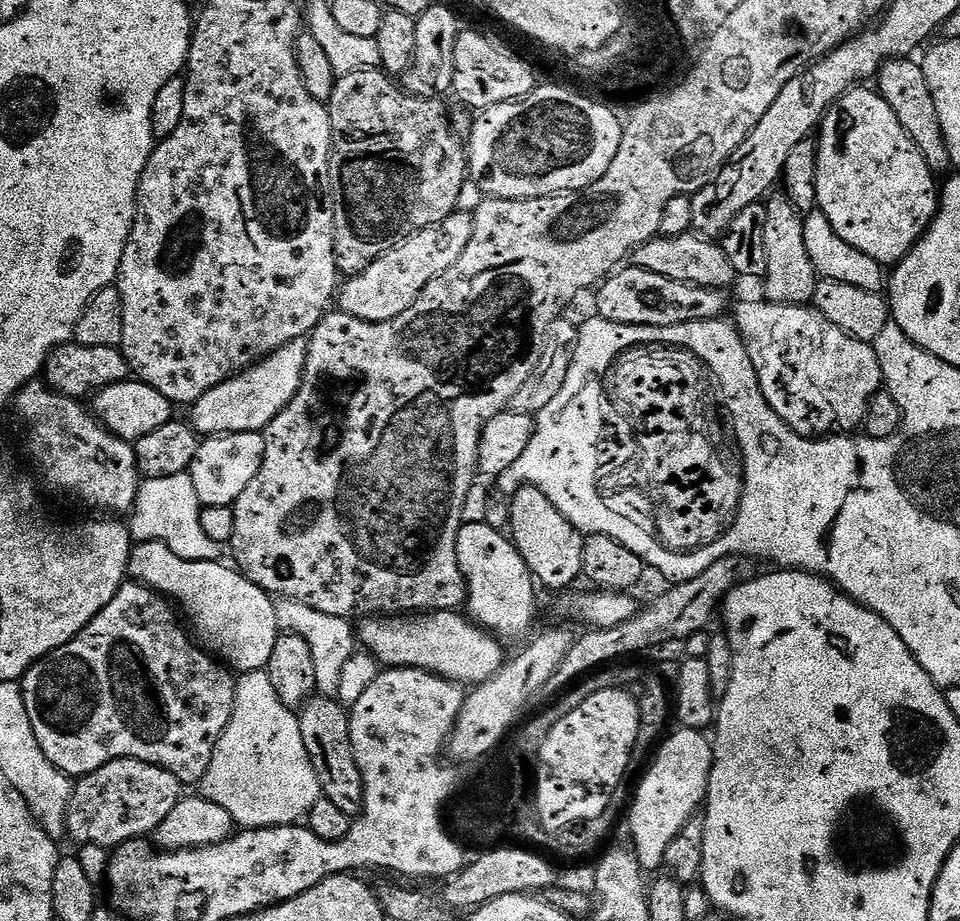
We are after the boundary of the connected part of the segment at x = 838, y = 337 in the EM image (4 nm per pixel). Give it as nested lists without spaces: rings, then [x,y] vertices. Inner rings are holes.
[[[740,304],[736,308],[734,327],[744,340],[758,374],[758,382],[766,402],[799,434],[809,438],[817,434],[852,434],[863,425],[864,416],[877,392],[884,384],[882,366],[875,347],[869,341],[855,340],[850,334],[838,330],[815,307],[798,304]]]

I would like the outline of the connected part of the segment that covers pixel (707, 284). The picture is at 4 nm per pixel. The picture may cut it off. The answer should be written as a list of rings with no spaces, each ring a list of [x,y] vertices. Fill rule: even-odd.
[[[693,230],[677,236],[657,235],[647,240],[642,246],[632,251],[631,263],[642,270],[651,270],[653,274],[662,274],[662,278],[674,278],[674,282],[697,284],[703,288],[731,289],[731,284],[738,280],[730,258],[726,258],[723,243],[712,238],[705,238]]]

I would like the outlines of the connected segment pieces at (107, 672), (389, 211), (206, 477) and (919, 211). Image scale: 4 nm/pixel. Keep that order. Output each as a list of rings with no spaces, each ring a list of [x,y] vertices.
[[[126,582],[73,640],[43,656],[22,677],[34,738],[38,738],[42,754],[58,770],[79,778],[115,760],[141,760],[170,770],[181,785],[199,785],[230,722],[230,714],[234,714],[237,677],[209,655],[183,623],[176,621],[171,607],[153,588]]]
[[[380,68],[358,70],[354,74],[346,74],[337,79],[334,94],[326,102],[326,107],[332,123],[332,178],[338,189],[338,203],[334,214],[334,226],[336,227],[334,230],[334,258],[336,259],[337,273],[341,277],[357,276],[382,254],[386,254],[402,242],[406,242],[406,238],[426,230],[432,224],[440,224],[446,218],[450,218],[452,212],[457,211],[458,198],[462,194],[465,184],[469,183],[470,180],[468,153],[465,141],[462,138],[460,141],[461,133],[458,131],[453,117],[451,115],[448,117],[448,108],[440,100],[443,99],[412,95]]]
[[[225,432],[222,436],[201,439],[190,469],[194,478],[194,490],[198,493],[198,502],[206,508],[231,508],[236,503],[238,494],[242,494],[242,490],[246,490],[246,486],[250,486],[250,482],[258,478],[263,457],[263,432]]]
[[[868,86],[850,89],[828,111],[818,129],[818,202],[817,209],[830,218],[834,234],[842,242],[850,242],[854,250],[870,254],[880,264],[895,266],[912,252],[936,217],[938,207],[938,180],[930,170],[922,150],[914,146],[910,134],[902,130],[902,122],[886,106],[879,91]]]

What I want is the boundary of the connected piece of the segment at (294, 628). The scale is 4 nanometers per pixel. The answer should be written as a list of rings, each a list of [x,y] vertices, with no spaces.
[[[281,599],[276,604],[276,617],[285,633],[306,638],[306,642],[310,642],[316,673],[316,691],[321,696],[335,698],[342,669],[358,650],[358,636],[353,625],[342,618],[334,618],[334,614],[322,614],[322,610],[314,610],[311,606],[302,606],[302,602],[286,599]]]

